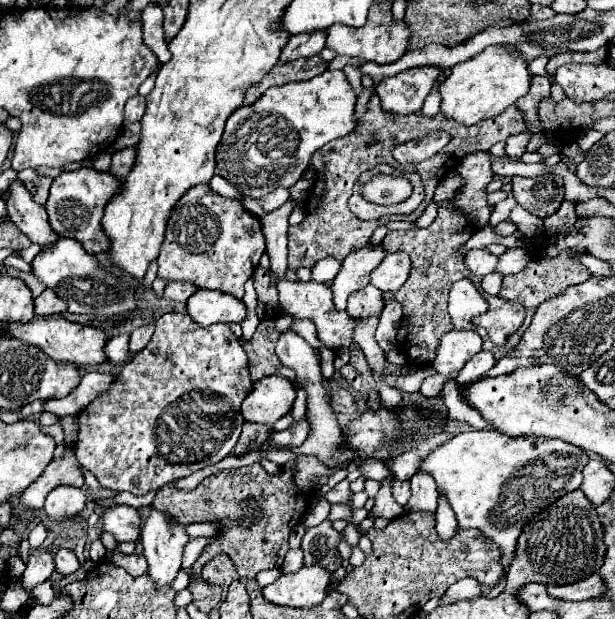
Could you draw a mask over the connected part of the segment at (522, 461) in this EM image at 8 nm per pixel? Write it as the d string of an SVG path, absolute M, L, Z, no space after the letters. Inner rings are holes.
M472 430L462 432L448 440L444 446L436 448L420 466L434 476L438 490L448 496L448 502L456 514L460 528L476 528L484 536L492 538L500 550L504 560L514 558L516 538L520 530L532 520L540 510L548 508L560 496L580 488L582 484L582 468L588 464L588 454L578 446L572 446L564 440L546 440L540 436L518 436L512 438L498 430Z

